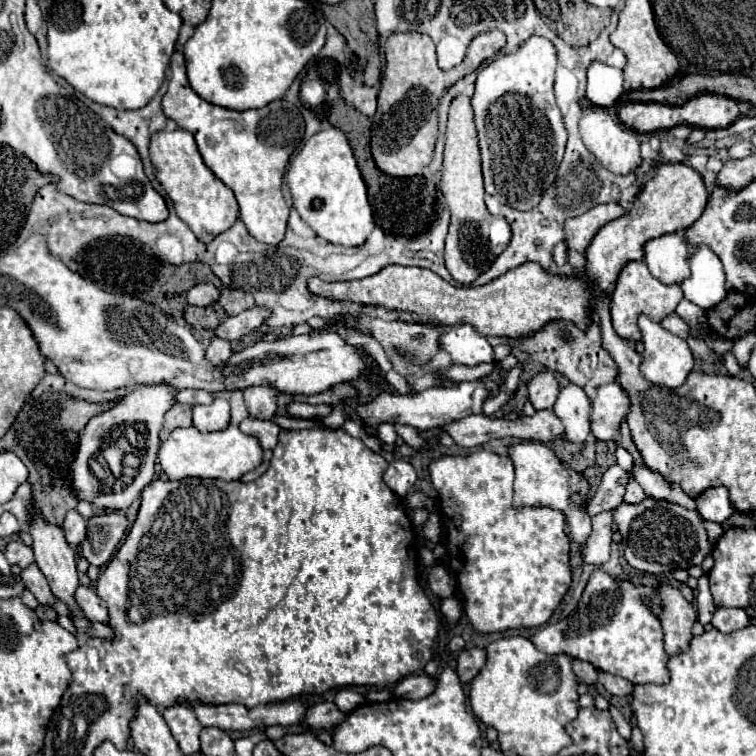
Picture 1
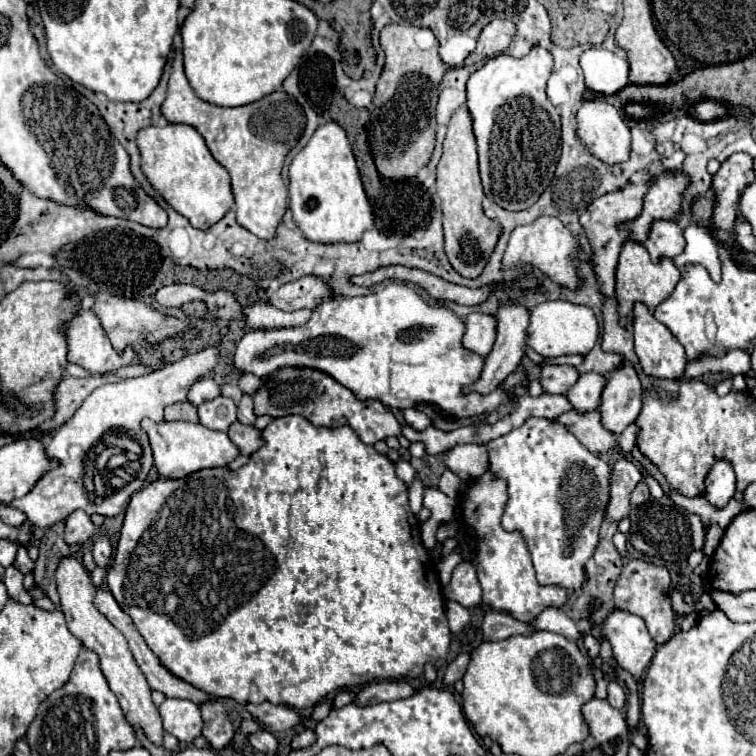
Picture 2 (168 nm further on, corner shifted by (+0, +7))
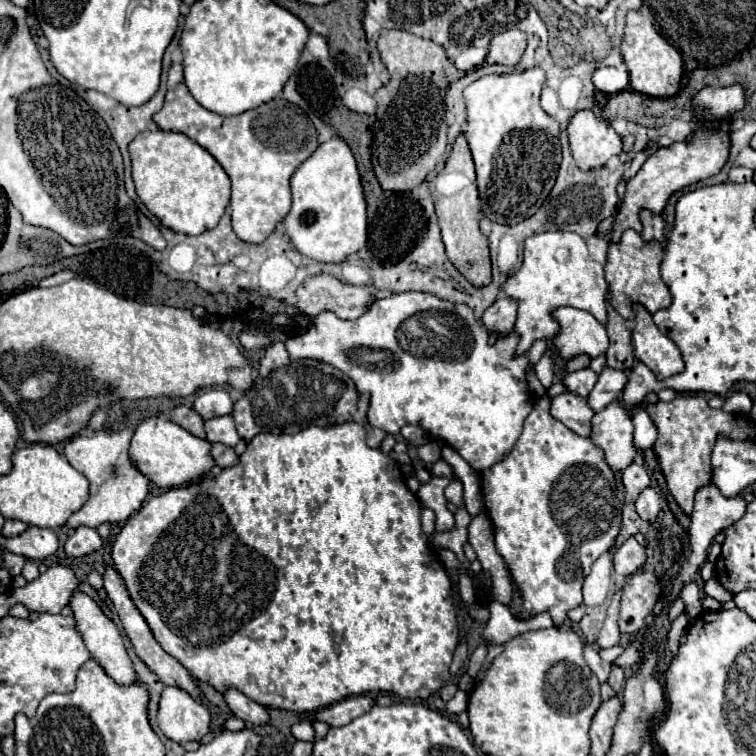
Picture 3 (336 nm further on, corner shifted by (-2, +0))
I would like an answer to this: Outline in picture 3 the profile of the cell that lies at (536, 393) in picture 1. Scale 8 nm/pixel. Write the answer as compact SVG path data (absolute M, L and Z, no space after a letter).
M584 368L584 370L578 370L578 372L572 372L572 374L566 374L564 376L564 386L568 392L574 392L578 396L588 396L590 390L594 388L598 376L590 370L590 368Z

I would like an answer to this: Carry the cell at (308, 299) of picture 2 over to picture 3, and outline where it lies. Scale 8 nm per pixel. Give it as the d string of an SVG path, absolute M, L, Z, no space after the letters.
M316 274L298 286L296 306L310 318L322 310L332 310L338 318L354 320L372 304L374 292L374 286L352 286L330 274Z

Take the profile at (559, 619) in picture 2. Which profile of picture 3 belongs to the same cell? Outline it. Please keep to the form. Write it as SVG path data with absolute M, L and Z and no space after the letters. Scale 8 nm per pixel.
M542 396L536 404L534 410L530 412L530 416L524 422L524 430L520 434L520 438L516 440L516 446L494 466L490 466L488 470L480 472L480 480L482 480L482 494L484 494L484 506L486 512L494 524L494 540L496 540L496 548L498 552L504 556L506 566L512 572L512 578L518 582L518 586L522 588L522 596L524 596L524 616L534 616L540 612L550 612L554 626L562 626L566 620L566 612L578 604L582 604L582 582L584 578L590 574L590 566L598 560L600 554L608 552L610 546L614 544L618 532L620 532L620 516L622 516L622 506L624 506L624 498L620 496L618 488L616 488L616 478L614 472L610 470L610 466L604 462L602 450L596 448L588 438L578 436L576 432L572 432L570 428L566 428L560 420L550 416L550 396Z

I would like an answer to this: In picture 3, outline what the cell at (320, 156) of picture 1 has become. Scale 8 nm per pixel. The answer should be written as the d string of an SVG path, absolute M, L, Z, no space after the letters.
M340 136L320 144L316 152L298 166L290 188L292 208L284 218L284 226L300 254L318 262L342 262L366 246L368 220L360 174L348 144Z

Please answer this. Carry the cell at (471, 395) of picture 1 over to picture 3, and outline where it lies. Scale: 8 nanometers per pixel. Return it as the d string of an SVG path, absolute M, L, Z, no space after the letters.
M542 232L524 240L522 266L506 278L500 288L508 298L518 304L514 334L518 336L516 354L526 354L536 340L548 340L558 332L552 310L560 306L574 306L594 314L598 322L606 322L606 290L604 268L590 258L586 240L572 232Z

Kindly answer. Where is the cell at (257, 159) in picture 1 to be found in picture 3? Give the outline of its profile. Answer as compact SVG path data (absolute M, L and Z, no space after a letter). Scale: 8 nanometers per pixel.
M172 64L170 68L166 102L164 102L164 108L154 116L154 122L162 130L186 134L202 148L206 148L220 162L220 166L226 170L226 174L232 180L232 200L230 200L232 228L240 240L254 242L254 244L264 242L274 232L276 224L284 220L284 216L290 210L290 178L294 170L318 148L316 128L310 122L310 118L306 116L304 110L300 110L296 104L290 104L286 100L272 100L254 110L248 110L238 116L228 116L228 118L202 108L186 88L186 82L182 76L182 64Z

